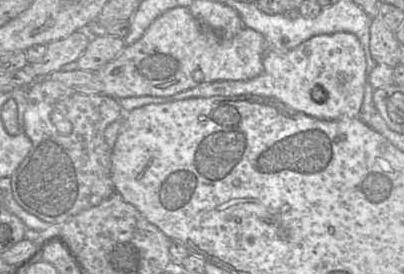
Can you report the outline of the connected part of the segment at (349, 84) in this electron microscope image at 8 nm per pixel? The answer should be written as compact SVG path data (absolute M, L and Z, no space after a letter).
M355 34L316 35L287 53L267 52L263 73L274 80L273 97L295 111L319 120L354 118L360 114L367 84L366 57Z

